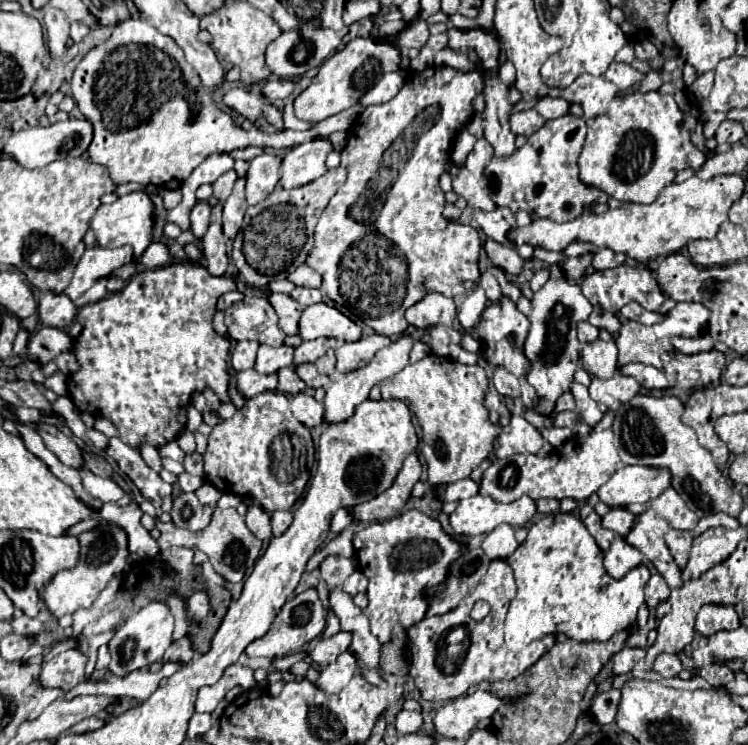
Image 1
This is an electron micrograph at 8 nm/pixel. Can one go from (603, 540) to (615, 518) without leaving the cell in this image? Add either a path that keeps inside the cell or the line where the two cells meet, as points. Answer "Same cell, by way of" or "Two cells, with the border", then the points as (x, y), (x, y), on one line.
Two cells, with the border (597, 520), (603, 528), (611, 529), (617, 536)

